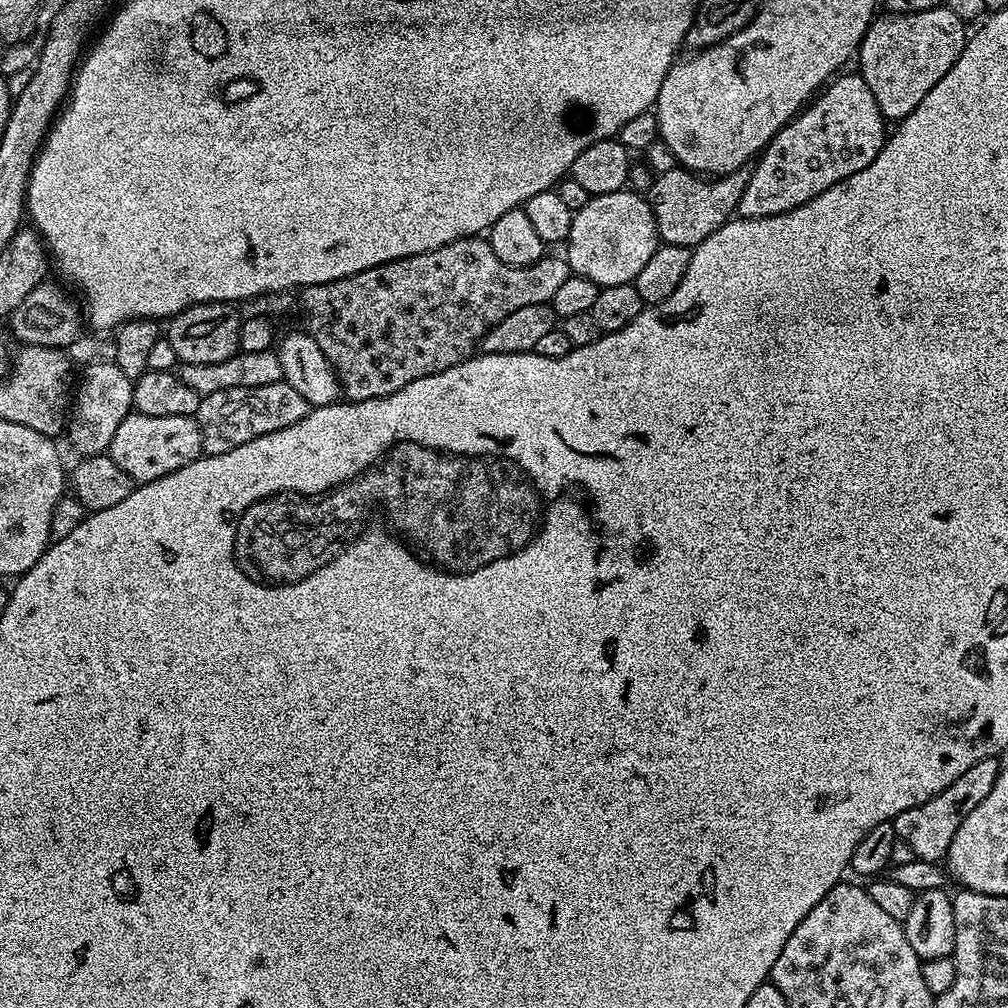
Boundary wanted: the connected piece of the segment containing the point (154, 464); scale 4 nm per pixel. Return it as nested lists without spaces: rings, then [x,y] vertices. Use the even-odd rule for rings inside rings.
[[[132,410],[118,423],[118,430],[115,431],[106,454],[118,462],[121,470],[130,474],[133,482],[148,484],[174,470],[182,470],[182,466],[200,459],[203,452],[202,434],[193,417],[154,418],[150,414]]]

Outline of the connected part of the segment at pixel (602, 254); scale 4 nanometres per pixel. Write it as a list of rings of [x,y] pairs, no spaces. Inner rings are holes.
[[[621,190],[593,196],[588,199],[586,206],[582,206],[582,210],[575,212],[566,241],[566,249],[568,248],[566,259],[569,269],[575,275],[598,284],[600,288],[609,288],[619,284],[633,283],[638,270],[642,270],[642,266],[650,262],[650,254],[654,254],[656,247],[658,247],[658,237],[652,207],[641,193],[635,190]]]

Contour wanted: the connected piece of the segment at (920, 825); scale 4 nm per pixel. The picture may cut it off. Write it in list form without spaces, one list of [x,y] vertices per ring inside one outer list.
[[[997,757],[982,758],[982,762],[974,762],[962,778],[954,778],[946,790],[934,794],[922,806],[910,806],[910,810],[902,810],[896,819],[891,821],[896,831],[896,839],[906,842],[910,846],[918,860],[940,862],[945,859],[950,850],[950,842],[954,842],[954,834],[958,834],[958,826],[990,790],[994,790],[994,782],[1000,773],[1000,761]]]

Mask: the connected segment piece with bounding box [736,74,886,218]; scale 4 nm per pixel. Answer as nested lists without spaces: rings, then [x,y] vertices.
[[[858,74],[844,75],[837,75],[803,111],[793,116],[780,129],[779,134],[760,153],[754,164],[756,169],[753,167],[749,171],[746,190],[742,190],[742,198],[736,207],[741,217],[762,218],[794,210],[810,202],[810,198],[818,198],[822,190],[830,190],[830,186],[870,166],[870,162],[874,162],[876,155],[884,149],[886,121],[878,110],[878,102],[874,102],[874,94],[870,94],[870,86],[866,86],[866,82]]]

